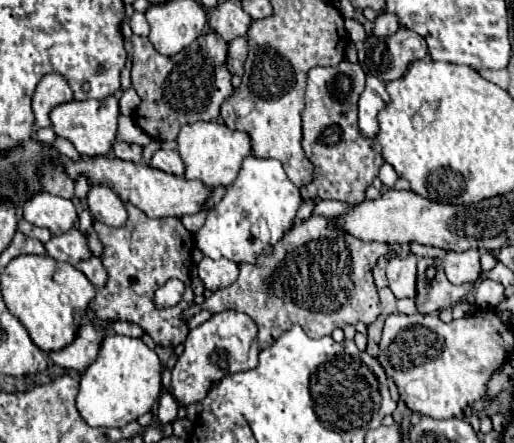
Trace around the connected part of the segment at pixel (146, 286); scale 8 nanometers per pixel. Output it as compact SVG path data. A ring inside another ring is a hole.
M125 202L125 208L129 214L125 226L113 228L95 222L95 232L103 244L101 262L109 278L103 288L97 288L97 294L89 306L99 318L105 318L109 322L123 320L139 324L159 346L177 346L185 342L189 334L183 312L195 304L195 294L189 278L189 270L193 264L191 250L195 246L193 234L183 228L179 218L147 218L131 202ZM171 278L179 278L185 284L183 300L171 308L157 308L157 304L153 302L155 290Z

